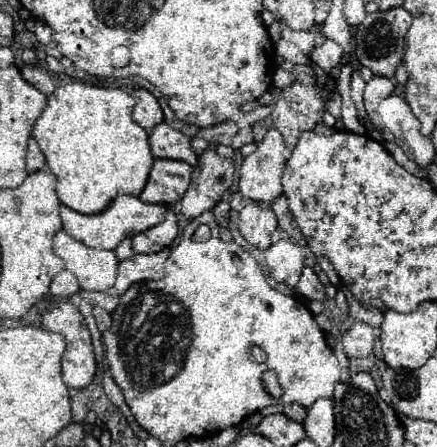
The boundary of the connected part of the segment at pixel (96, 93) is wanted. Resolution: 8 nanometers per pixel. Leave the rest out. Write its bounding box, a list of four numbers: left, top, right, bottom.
[33,79,153,213]

